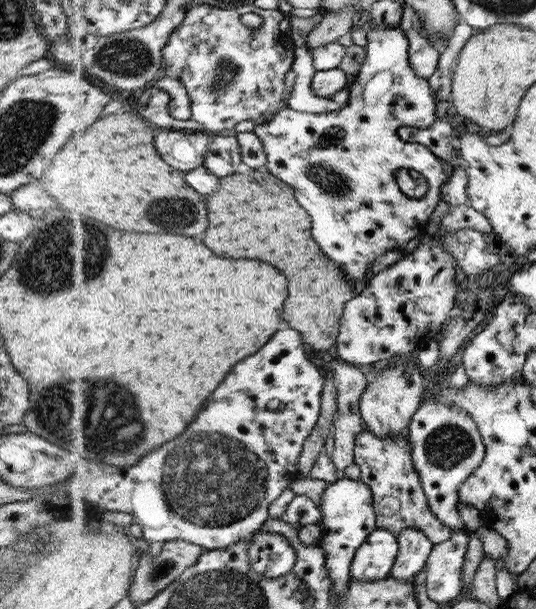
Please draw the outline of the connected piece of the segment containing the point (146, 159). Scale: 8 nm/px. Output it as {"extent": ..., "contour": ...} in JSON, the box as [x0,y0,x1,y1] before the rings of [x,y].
{"extent":[41,112,209,234],"contour":[[[133,112],[105,116],[89,130],[85,140],[81,136],[67,140],[41,180],[43,188],[59,200],[61,208],[75,214],[83,212],[119,230],[203,234],[209,228],[207,196],[189,184],[185,172],[175,170],[159,156],[155,138],[153,124]]]}

